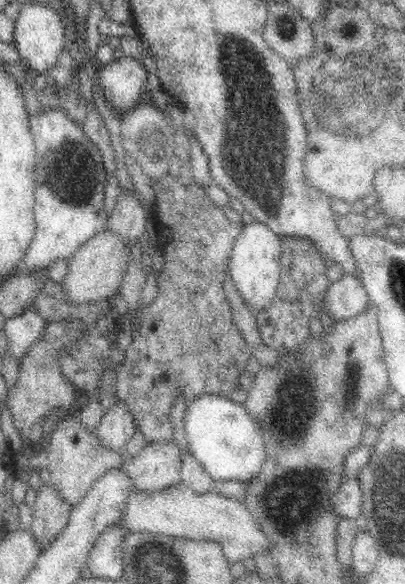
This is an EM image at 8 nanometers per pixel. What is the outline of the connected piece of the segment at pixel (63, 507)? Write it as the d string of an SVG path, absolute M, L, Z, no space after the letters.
M41 487L31 496L33 518L30 531L42 545L52 544L68 524L73 506L58 498L54 488Z

